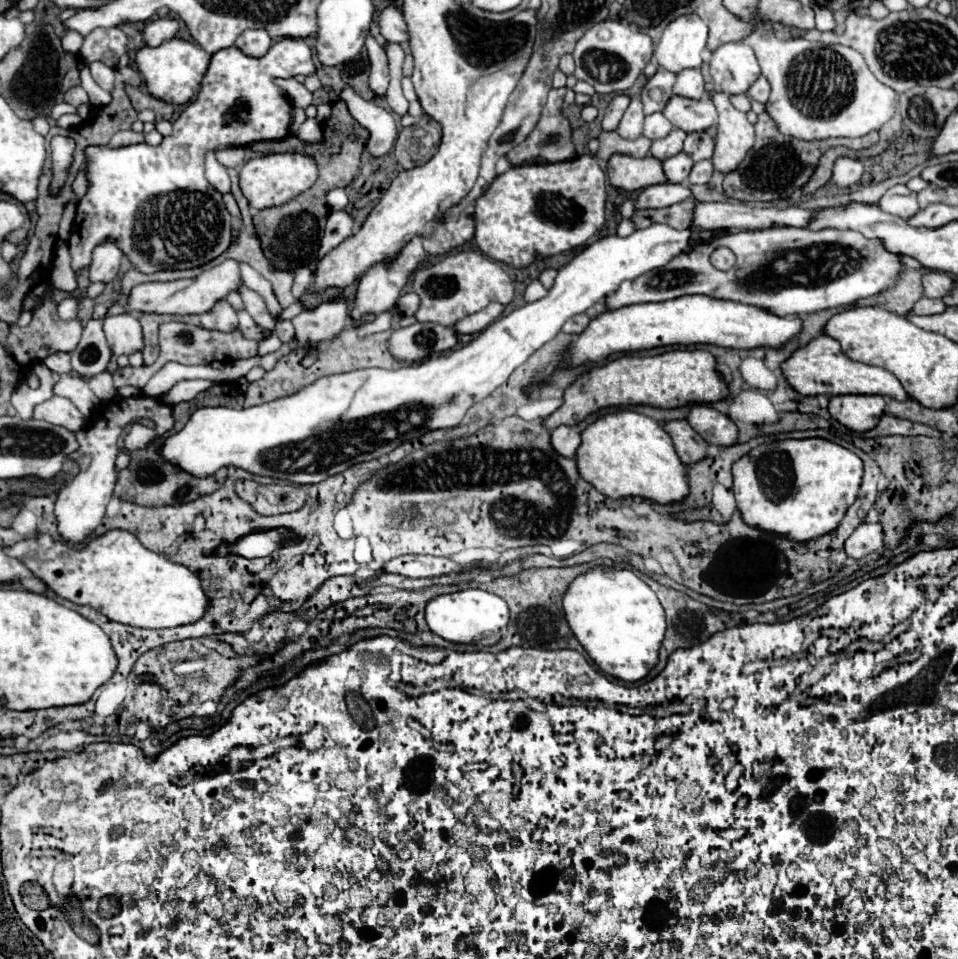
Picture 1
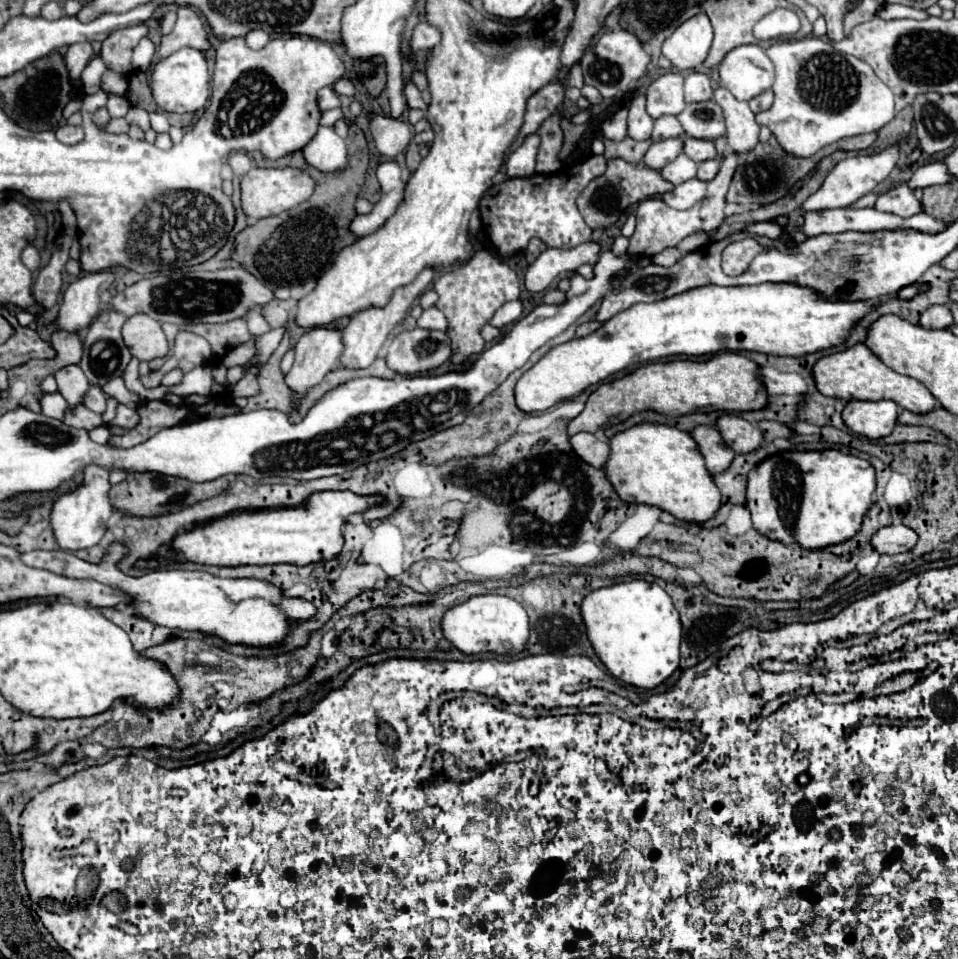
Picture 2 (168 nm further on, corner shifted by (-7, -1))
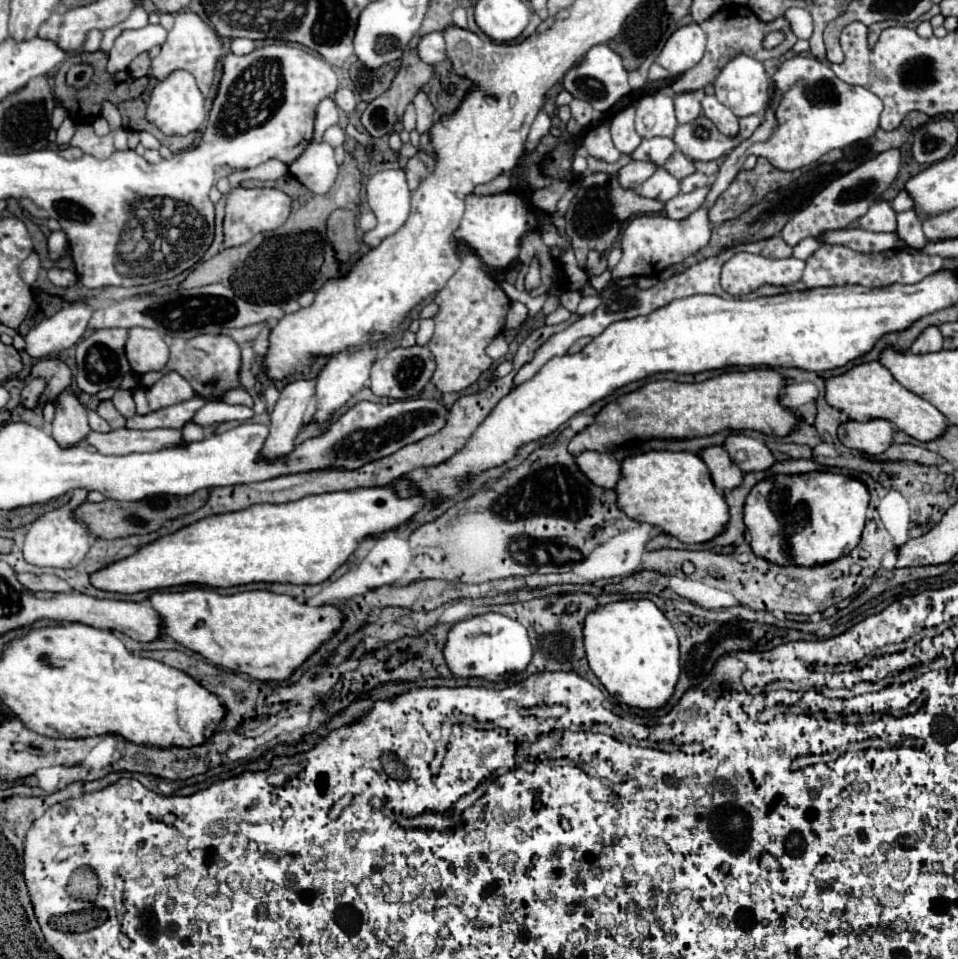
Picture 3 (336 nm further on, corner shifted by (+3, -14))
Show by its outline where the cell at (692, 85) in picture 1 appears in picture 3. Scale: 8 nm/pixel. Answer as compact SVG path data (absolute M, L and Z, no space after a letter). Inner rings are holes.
M694 92L674 96L674 108L676 108L676 118L680 124L688 124L702 114L698 94L694 94Z

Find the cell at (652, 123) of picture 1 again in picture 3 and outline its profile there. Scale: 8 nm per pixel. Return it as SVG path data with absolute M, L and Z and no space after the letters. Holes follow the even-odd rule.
M648 138L640 142L640 146L630 154L630 158L652 162L656 166L664 166L664 162L674 152L676 152L676 144L672 138Z

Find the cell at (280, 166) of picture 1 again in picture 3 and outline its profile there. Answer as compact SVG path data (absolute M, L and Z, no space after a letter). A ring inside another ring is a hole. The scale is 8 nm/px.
M234 188L226 198L224 216L224 248L242 246L260 232L270 232L282 226L290 214L290 198L276 188Z

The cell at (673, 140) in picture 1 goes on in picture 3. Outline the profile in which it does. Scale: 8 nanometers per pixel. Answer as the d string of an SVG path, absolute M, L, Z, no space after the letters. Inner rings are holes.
M630 162L626 166L622 166L616 174L618 182L622 188L636 188L640 186L646 178L650 178L650 174L654 174L656 166L652 162Z

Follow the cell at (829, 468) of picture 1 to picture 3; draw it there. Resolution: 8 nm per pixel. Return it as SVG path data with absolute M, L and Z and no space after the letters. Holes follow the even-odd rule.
M846 474L770 476L752 488L744 504L744 524L750 532L752 552L778 566L818 566L840 560L860 542L868 502L866 486Z

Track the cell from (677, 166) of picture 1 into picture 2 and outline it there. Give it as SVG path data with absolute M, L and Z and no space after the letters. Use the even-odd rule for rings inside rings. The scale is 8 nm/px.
M682 153L662 169L662 177L668 179L672 185L680 185L680 183L696 177L696 169L698 169L698 163L694 163L690 157L686 157Z

